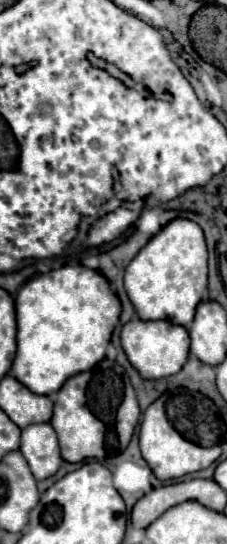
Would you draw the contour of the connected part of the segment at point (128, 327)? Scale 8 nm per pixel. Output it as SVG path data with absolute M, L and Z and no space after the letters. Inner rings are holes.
M140 318L130 320L122 328L122 348L130 360L130 364L140 372L142 378L154 380L176 374L186 358L188 358L188 330L170 320L150 320L144 322Z

